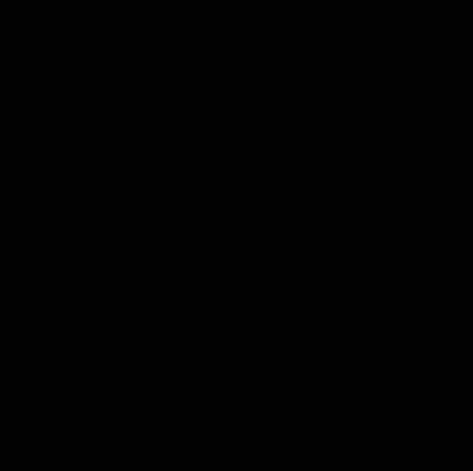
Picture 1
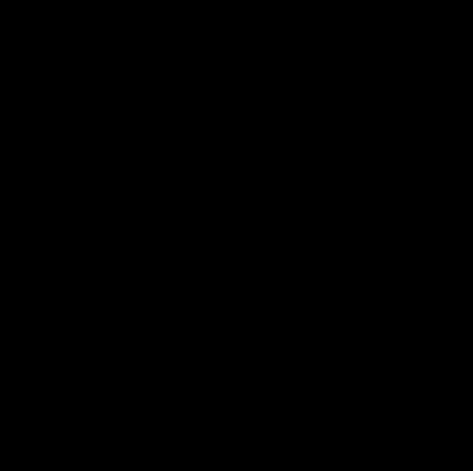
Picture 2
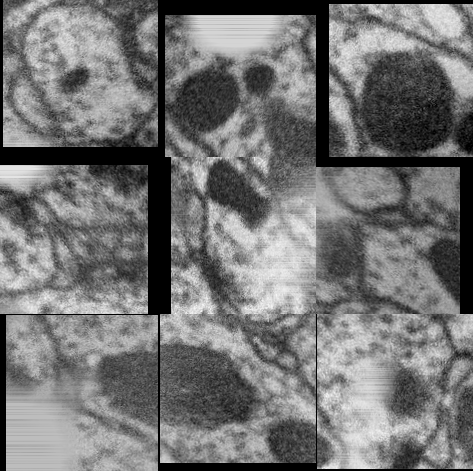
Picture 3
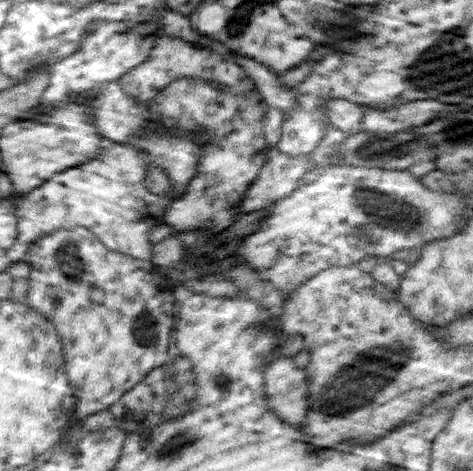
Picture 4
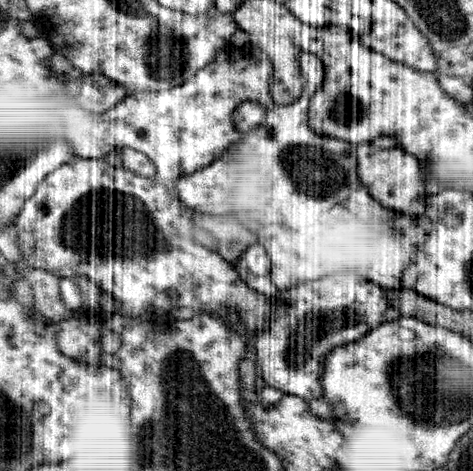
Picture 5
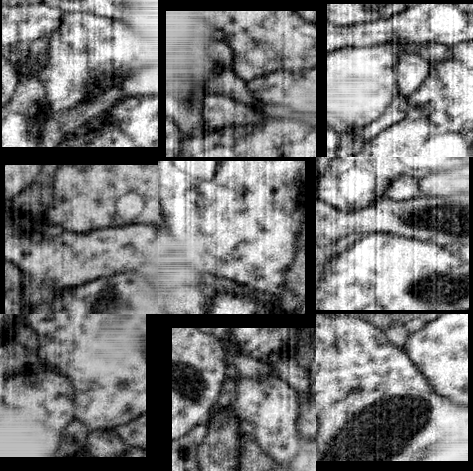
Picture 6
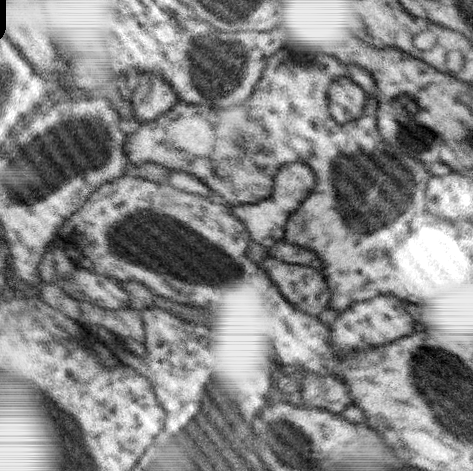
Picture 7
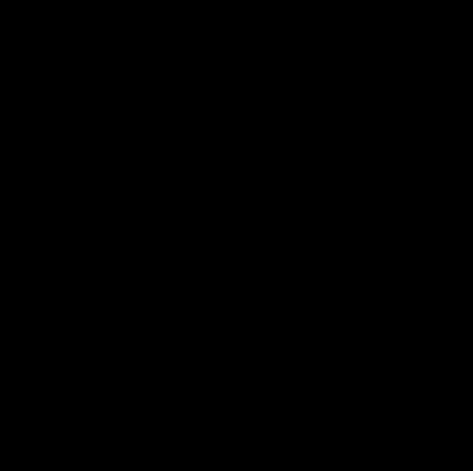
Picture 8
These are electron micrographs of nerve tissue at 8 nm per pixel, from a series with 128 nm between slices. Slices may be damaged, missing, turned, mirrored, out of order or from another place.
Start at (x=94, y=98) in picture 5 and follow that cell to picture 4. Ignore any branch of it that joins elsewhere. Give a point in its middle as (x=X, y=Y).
(x=344, y=116)

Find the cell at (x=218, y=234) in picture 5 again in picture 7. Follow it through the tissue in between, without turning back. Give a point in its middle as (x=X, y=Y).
(x=289, y=254)

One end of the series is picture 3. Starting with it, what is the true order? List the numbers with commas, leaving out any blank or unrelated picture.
3, 7, 5, 4, 6

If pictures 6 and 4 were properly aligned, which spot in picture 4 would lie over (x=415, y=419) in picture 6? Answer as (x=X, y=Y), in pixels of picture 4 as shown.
(x=395, y=365)

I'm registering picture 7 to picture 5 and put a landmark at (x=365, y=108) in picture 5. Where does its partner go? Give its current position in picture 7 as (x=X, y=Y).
(x=427, y=129)

